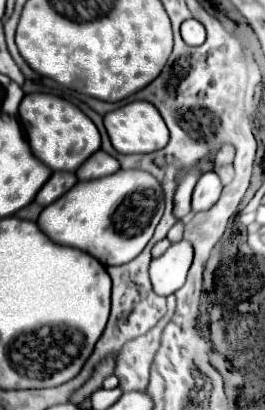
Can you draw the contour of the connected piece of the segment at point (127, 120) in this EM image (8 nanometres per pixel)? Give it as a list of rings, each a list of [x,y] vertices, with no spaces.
[[[133,101],[133,103],[127,103],[127,105],[107,113],[105,129],[109,133],[113,147],[119,153],[153,153],[153,151],[163,149],[169,143],[169,129],[163,121],[163,117],[155,109],[155,105],[151,105],[147,101]]]

